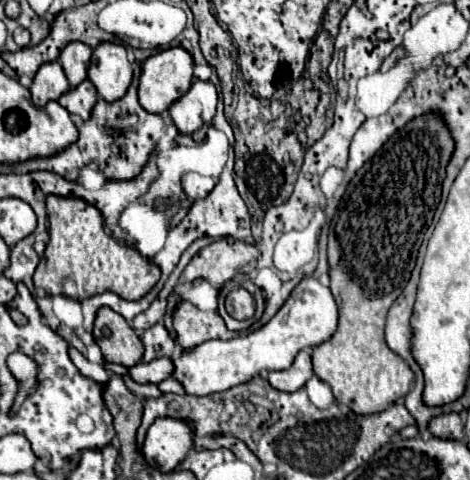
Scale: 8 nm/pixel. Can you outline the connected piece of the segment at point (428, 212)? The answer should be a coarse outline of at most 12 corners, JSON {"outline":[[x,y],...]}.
{"outline":[[437,114],[355,174],[329,232],[337,332],[313,348],[335,402],[375,414],[413,372],[385,316],[441,200]]}

